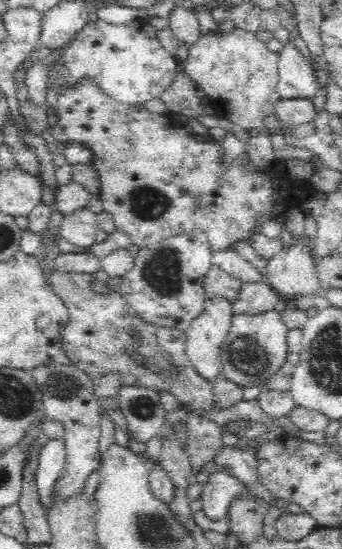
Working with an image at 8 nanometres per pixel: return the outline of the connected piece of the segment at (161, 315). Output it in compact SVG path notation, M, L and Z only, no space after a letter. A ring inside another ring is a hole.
M196 227L139 249L133 268L121 277L118 294L126 296L127 302L143 320L186 332L208 300L205 278L214 266L209 236Z

